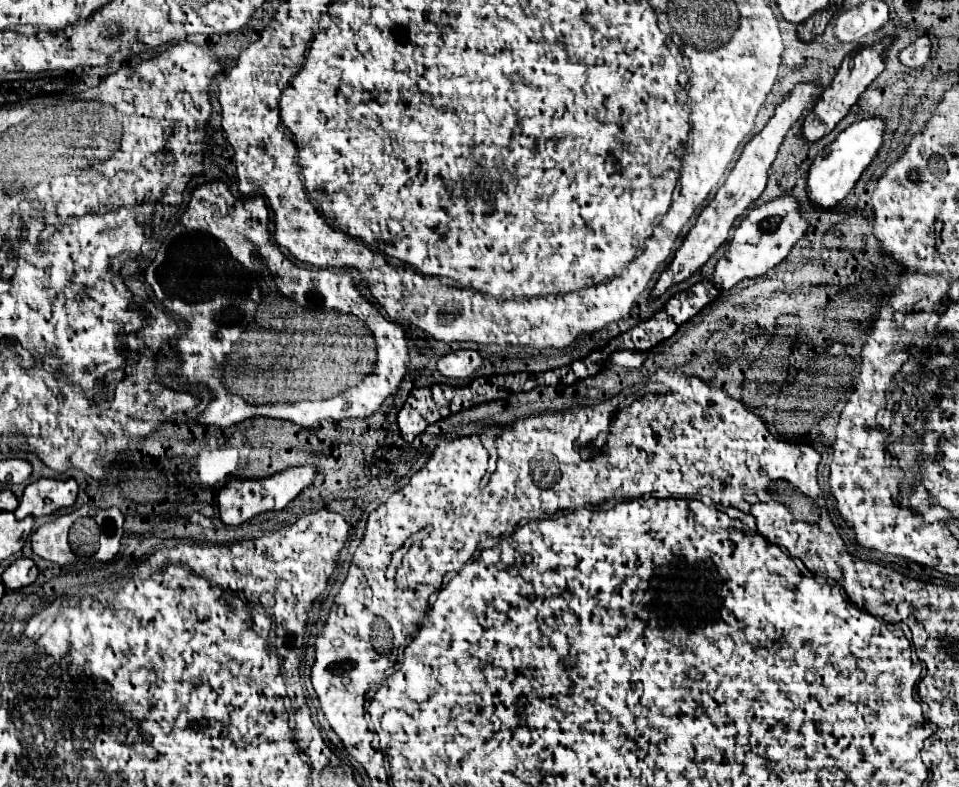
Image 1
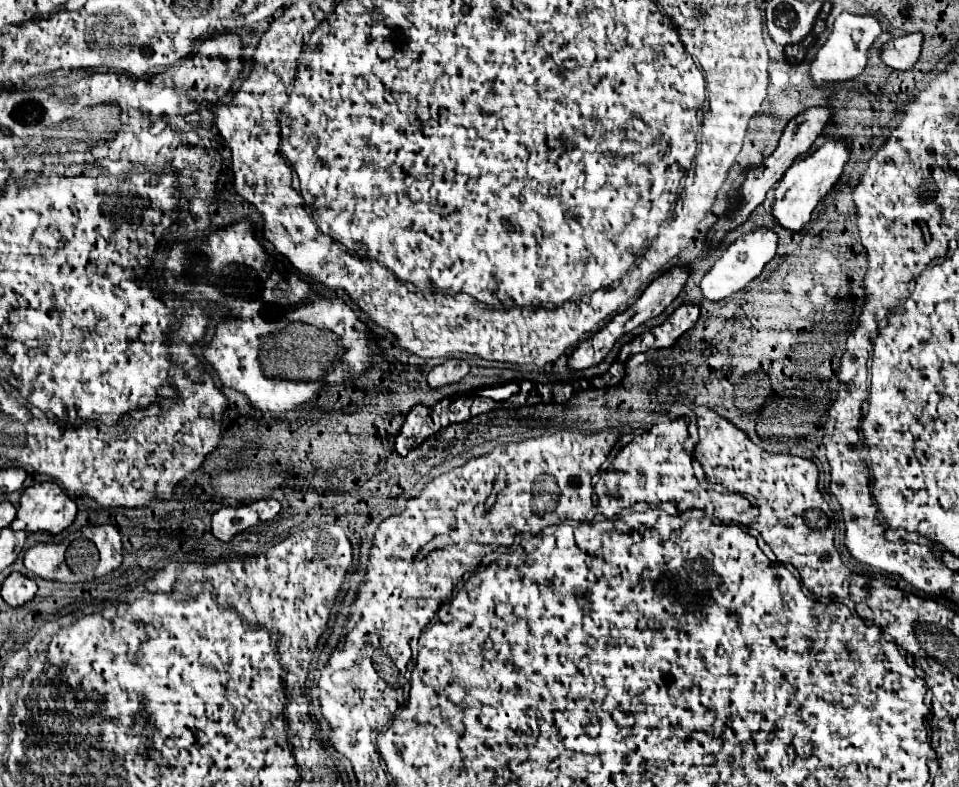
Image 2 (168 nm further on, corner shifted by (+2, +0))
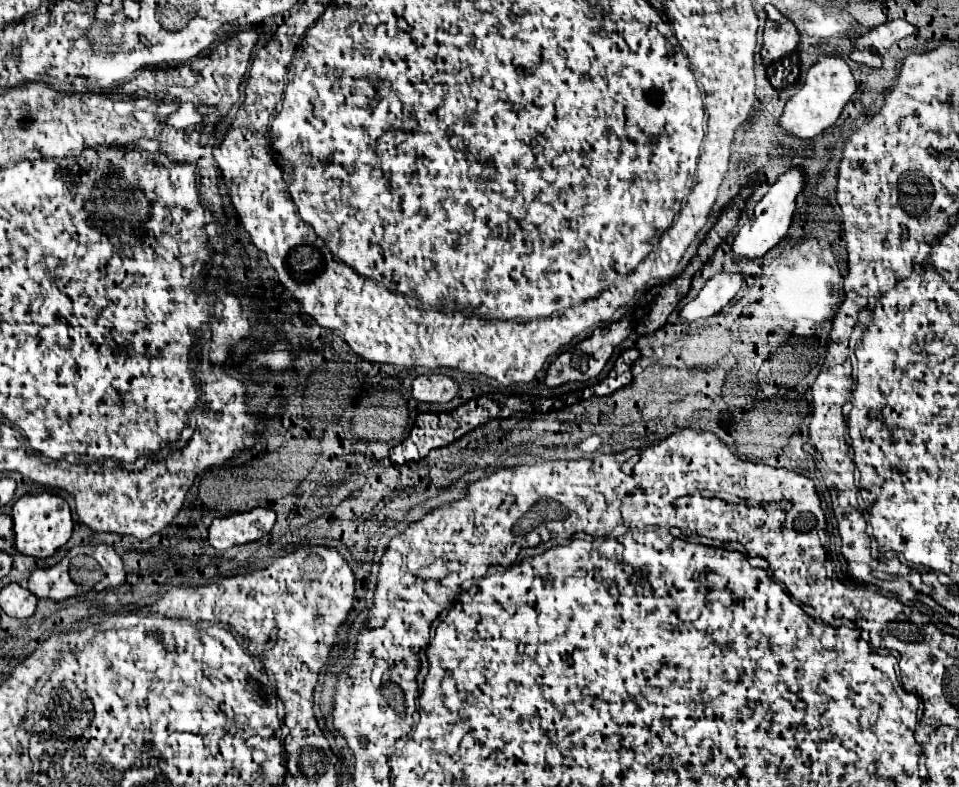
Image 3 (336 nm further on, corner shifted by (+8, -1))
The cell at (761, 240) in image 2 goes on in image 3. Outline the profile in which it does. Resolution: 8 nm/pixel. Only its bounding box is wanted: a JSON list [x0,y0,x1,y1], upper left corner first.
[681,272,743,322]

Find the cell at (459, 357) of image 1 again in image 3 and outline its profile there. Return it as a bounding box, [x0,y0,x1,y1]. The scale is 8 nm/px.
[413,374,459,404]

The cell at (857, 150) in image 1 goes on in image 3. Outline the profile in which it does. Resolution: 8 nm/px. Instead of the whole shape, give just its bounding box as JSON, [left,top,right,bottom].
[733,166,807,260]

